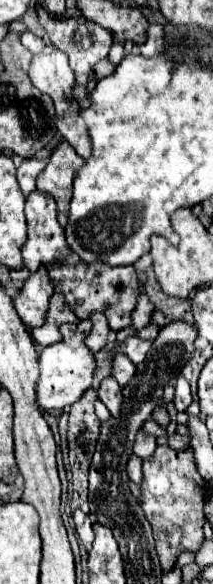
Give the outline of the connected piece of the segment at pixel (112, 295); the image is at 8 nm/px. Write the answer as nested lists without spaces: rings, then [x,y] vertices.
[[[33,191],[27,197],[25,203],[25,217],[27,217],[27,227],[29,227],[29,237],[23,247],[23,259],[25,267],[47,267],[55,291],[65,295],[67,305],[71,305],[73,313],[79,319],[89,319],[91,313],[105,313],[109,319],[109,327],[113,331],[131,327],[131,315],[137,307],[137,297],[139,297],[139,283],[133,265],[127,267],[111,267],[105,265],[103,261],[93,261],[93,265],[85,265],[77,253],[73,253],[65,241],[63,229],[57,223],[57,205],[53,197],[41,191]]]

